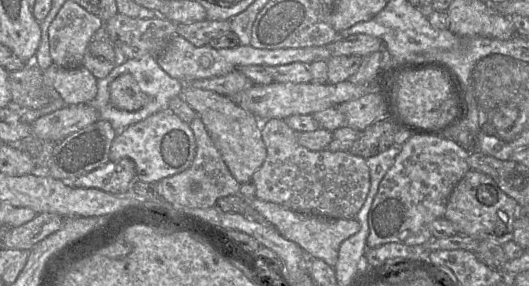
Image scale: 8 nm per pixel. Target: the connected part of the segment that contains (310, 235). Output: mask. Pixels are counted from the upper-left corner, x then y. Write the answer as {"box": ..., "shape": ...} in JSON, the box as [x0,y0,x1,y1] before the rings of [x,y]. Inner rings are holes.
{"box":[250,197,360,267],"shape":[[[257,197],[250,199],[250,204],[274,225],[283,237],[297,243],[310,257],[322,259],[332,267],[337,263],[340,244],[360,230],[360,224],[354,218],[336,219],[293,211]]]}

